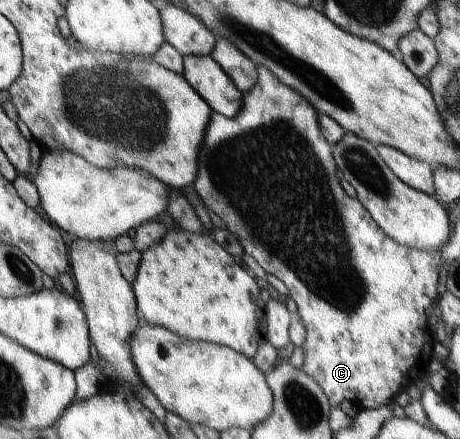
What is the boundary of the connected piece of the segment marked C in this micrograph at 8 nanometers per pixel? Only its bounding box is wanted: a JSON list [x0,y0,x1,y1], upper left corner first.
[192,66,442,408]

